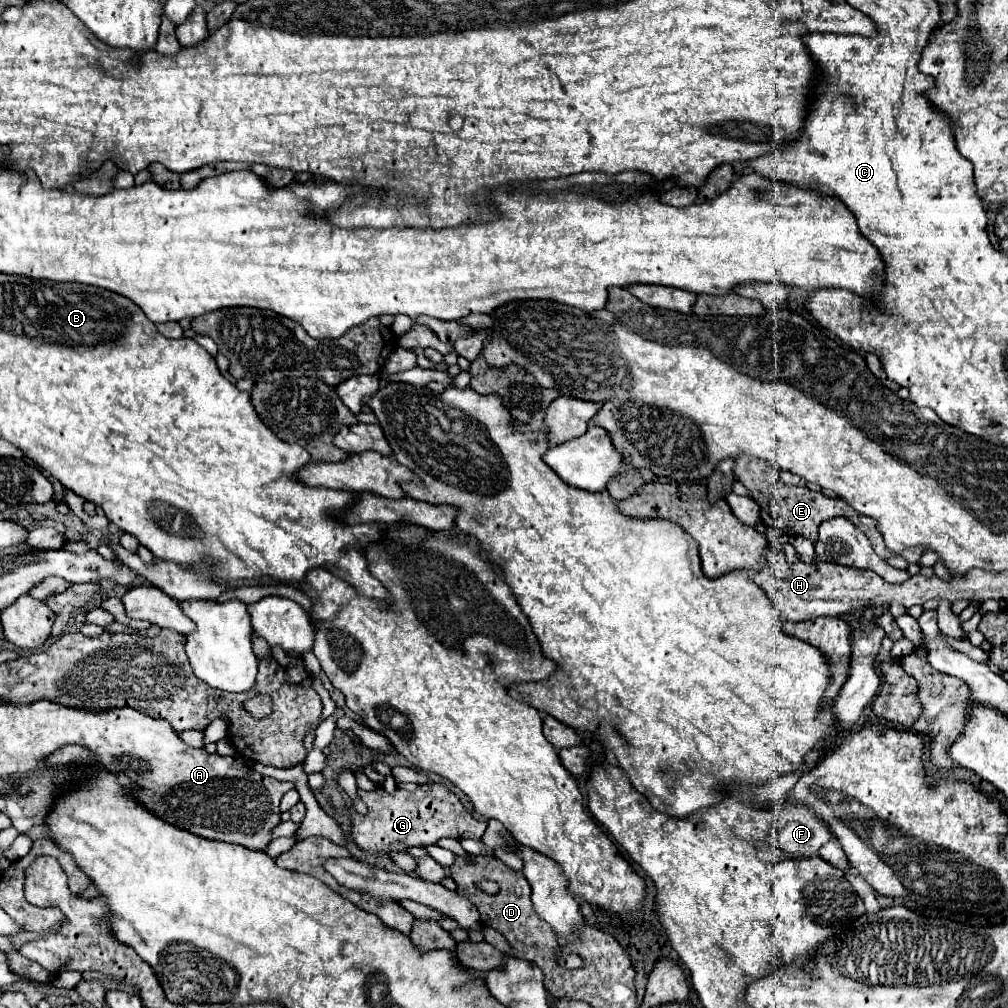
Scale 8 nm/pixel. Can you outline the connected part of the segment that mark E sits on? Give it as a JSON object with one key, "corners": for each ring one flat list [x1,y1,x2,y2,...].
{"corners":[[740,455,736,457,736,467,734,467,734,477,744,483,750,493,752,493,752,499,756,499,758,505,766,505,770,515,774,517,774,527,778,529,784,529,786,533,794,533,794,535,804,535,806,539,810,541,816,541,816,535,818,535,818,525,826,519,832,519,832,517,848,517,850,521,854,521,862,531,868,533,868,539,870,543,874,545,874,551,882,557,882,559,890,559,892,557,892,551,886,549,884,545,884,537,880,535,878,527,876,527,876,521,874,519,868,519,864,515,860,515,854,507,848,507,848,503,844,503,844,499,830,499,826,497,824,493,820,491,800,491,800,487,794,487,794,485,784,485,780,475,778,475,778,467,772,467,760,459,754,459,754,457,748,457,748,455]]}

